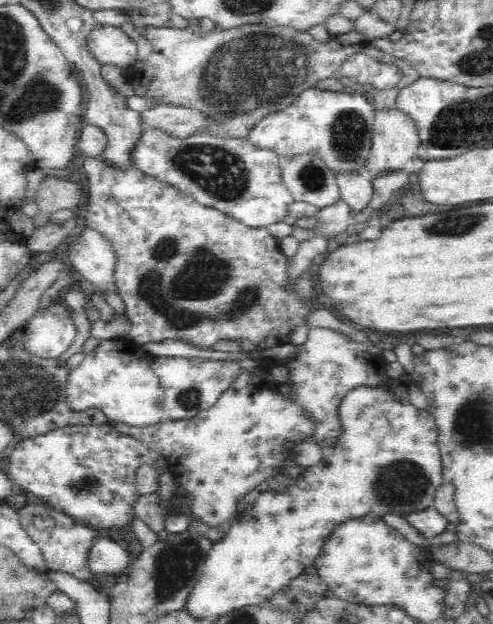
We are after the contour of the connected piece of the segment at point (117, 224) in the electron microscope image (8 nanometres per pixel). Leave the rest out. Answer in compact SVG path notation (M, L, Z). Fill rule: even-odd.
M102 156L84 158L84 163L87 183L89 183L89 205L85 209L84 217L87 219L85 219L84 226L89 224L95 230L99 230L105 239L109 241L115 253L115 286L117 286L117 292L119 292L123 302L125 302L125 306L127 306L129 328L125 334L126 339L129 341L144 345L173 338L208 350L219 341L237 339L242 346L241 351L260 352L263 349L269 349L269 347L289 343L288 337L293 329L304 325L304 316L309 311L320 307L315 298L309 299L309 301L300 301L296 296L295 290L286 291L284 283L295 275L291 275L287 271L288 258L281 254L279 241L270 235L266 227L247 227L243 223L229 217L226 213L196 203L195 199L178 188L162 183L156 177L146 175L135 167L130 171L111 170L102 161Z

